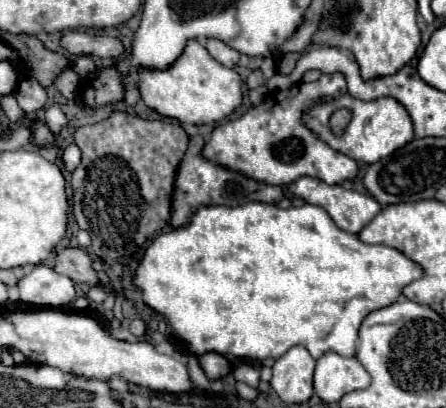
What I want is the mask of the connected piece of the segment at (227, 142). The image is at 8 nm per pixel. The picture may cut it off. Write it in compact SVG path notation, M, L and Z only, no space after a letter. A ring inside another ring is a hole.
M341 73L321 75L315 83L299 81L287 89L287 93L283 93L287 97L283 97L279 91L269 93L261 105L251 107L239 119L219 123L211 131L209 141L203 145L201 155L211 163L239 171L269 185L289 185L303 175L317 177L329 185L353 179L357 175L357 163L351 157L333 151L301 123L301 113L311 107L315 99L335 99L343 93L347 93L347 85Z

